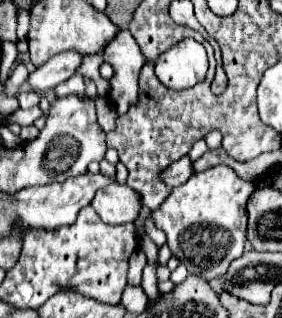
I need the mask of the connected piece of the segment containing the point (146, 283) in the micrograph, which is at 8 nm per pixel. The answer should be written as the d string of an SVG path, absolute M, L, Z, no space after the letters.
M146 264L144 272L142 272L142 284L140 284L140 286L144 288L144 292L148 294L148 298L152 298L152 300L154 300L156 296L160 296L156 284L158 284L158 280L156 280L156 266Z

